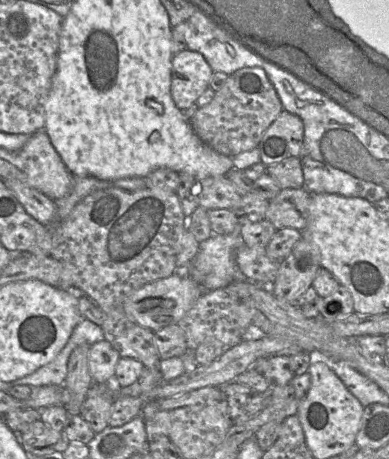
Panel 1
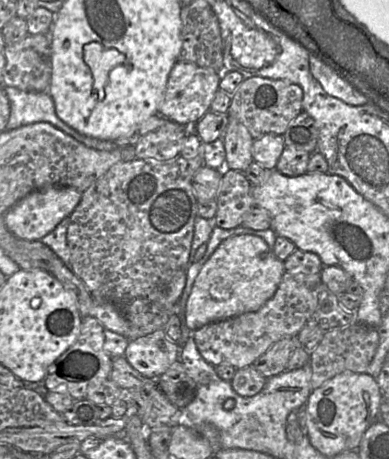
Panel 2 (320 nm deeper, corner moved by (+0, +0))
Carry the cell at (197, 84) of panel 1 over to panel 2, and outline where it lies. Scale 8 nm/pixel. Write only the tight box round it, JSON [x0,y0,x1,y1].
[158,59,222,132]

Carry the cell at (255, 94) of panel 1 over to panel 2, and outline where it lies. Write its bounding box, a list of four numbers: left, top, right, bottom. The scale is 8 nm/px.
[227,76,303,140]

